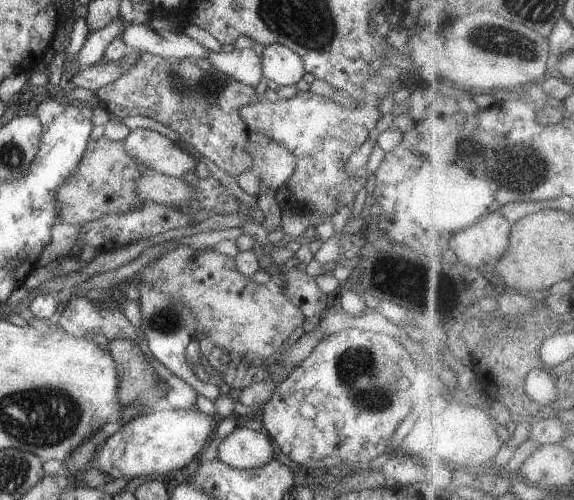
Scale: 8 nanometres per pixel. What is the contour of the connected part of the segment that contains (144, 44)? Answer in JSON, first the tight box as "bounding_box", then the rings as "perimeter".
{"bounding_box":[122,23,208,59],"perimeter":[[[137,23],[123,30],[122,39],[129,50],[140,50],[166,59],[208,58],[208,49],[205,46],[187,34],[175,30],[158,33],[145,24]]]}

